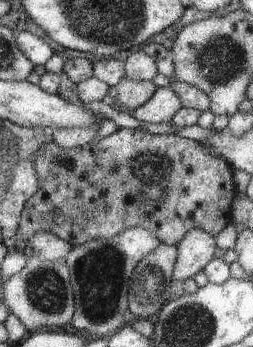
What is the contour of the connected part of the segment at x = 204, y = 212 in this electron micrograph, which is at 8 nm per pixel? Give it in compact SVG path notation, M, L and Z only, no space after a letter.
M119 129L117 132L82 147L63 148L53 141L45 144L36 155L40 190L24 207L24 218L16 240L29 240L40 232L51 232L72 247L98 237L112 237L129 227L141 227L156 233L167 244L176 246L188 231L199 227L213 236L225 228L232 213L235 180L233 167L223 156L207 152L201 141L177 135L150 134L139 129Z

